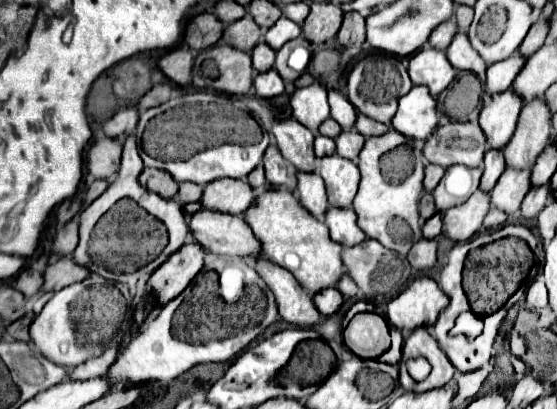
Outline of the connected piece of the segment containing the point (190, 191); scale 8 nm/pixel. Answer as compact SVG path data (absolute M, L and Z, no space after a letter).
M180 183L180 191L176 195L176 201L192 203L192 201L200 201L200 197L202 197L202 185L196 185L196 183Z

